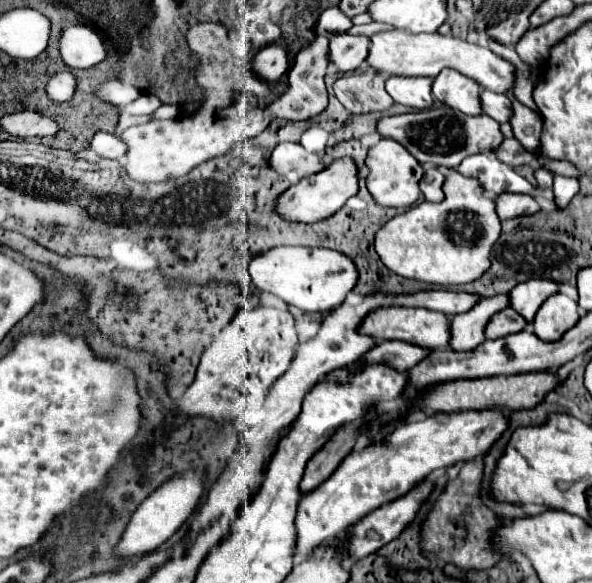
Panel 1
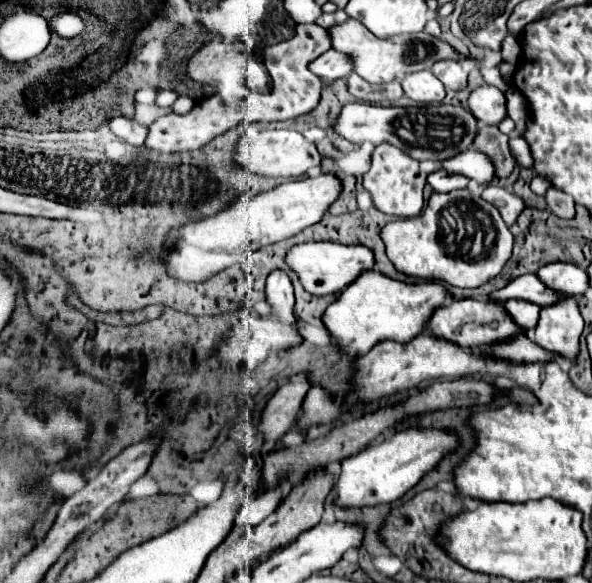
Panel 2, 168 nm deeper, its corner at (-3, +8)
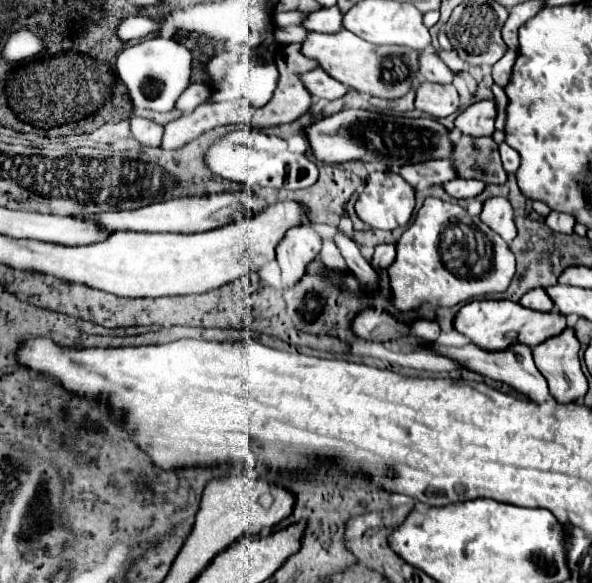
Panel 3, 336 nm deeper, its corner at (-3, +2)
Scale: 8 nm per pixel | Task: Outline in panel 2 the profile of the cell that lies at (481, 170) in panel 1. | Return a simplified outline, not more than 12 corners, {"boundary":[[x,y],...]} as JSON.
{"boundary":[[478,149],[448,159],[444,167],[480,185],[496,179],[494,163]]}

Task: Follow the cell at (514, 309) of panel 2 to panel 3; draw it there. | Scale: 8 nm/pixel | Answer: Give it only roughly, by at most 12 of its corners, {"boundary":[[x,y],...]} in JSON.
{"boundary":[[542,287],[528,291],[520,305],[536,311],[554,311]]}

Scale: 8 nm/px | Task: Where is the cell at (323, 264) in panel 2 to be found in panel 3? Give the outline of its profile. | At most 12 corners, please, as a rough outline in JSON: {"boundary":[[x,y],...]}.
{"boundary":[[378,245],[372,267],[386,269],[396,259],[394,245]]}

